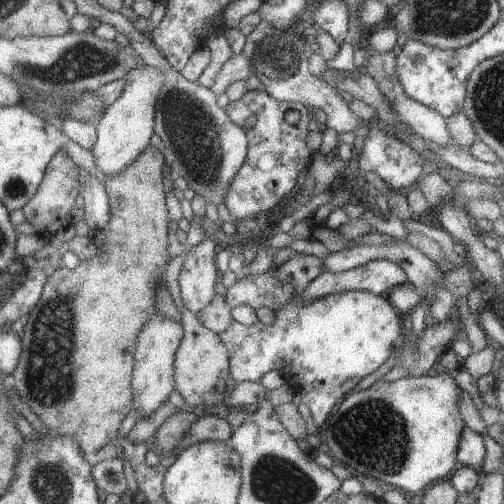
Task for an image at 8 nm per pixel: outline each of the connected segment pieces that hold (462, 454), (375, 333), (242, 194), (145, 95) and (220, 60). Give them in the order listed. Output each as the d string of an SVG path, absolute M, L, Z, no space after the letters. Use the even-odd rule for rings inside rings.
M468 424L462 426L456 456L458 465L470 466L470 468L474 468L476 472L479 472L481 476L484 475L482 466L484 456L486 456L486 448L484 447L483 438Z
M298 256L274 270L278 280L294 288L292 300L275 311L274 324L259 321L246 326L235 321L218 336L228 348L230 374L237 383L260 381L266 372L277 370L306 403L313 422L323 429L338 400L394 354L404 333L402 315L391 301L366 291L328 294L304 302L304 290L324 272L321 256Z
M249 90L240 100L230 101L225 106L230 120L246 131L249 140L246 162L236 172L224 196L224 204L233 218L240 220L270 210L294 190L299 174L307 172L313 153L306 143L311 109L301 102L276 100L265 90ZM288 110L300 112L301 119L297 125L286 122Z
M153 65L132 69L126 74L124 94L116 103L112 103L98 122L97 139L91 150L95 163L107 178L118 175L128 167L150 145L155 133L155 104L164 86L164 74Z
M219 28L206 40L205 44L209 47L211 52L210 63L208 63L203 74L197 80L200 85L208 87L209 89L214 85L216 76L220 73L222 66L224 66L233 54L228 40L229 39L224 35L223 30Z

